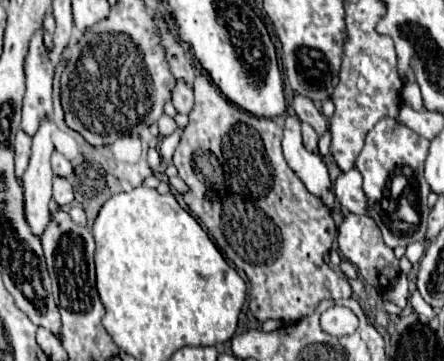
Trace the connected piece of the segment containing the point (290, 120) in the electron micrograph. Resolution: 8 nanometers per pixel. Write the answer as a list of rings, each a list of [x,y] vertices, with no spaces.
[[[295,116],[285,118],[285,138],[283,138],[283,154],[287,164],[293,168],[293,172],[303,180],[307,190],[315,196],[321,196],[321,200],[331,210],[341,210],[333,192],[331,182],[327,174],[327,166],[323,164],[321,156],[313,156],[305,150],[301,144],[301,122]]]

